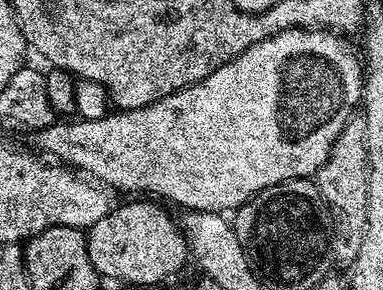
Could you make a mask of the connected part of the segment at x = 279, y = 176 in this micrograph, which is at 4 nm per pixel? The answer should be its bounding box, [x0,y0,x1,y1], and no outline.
[36,28,363,213]

